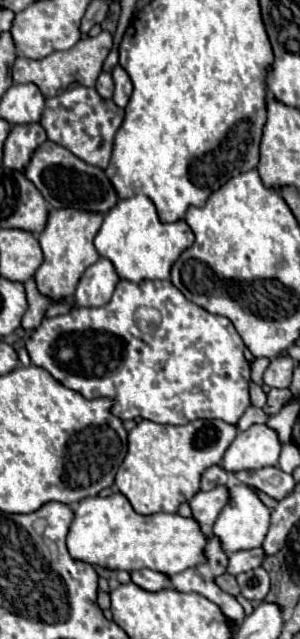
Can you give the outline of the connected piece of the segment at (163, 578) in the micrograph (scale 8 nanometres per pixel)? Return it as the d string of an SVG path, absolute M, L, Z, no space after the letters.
M148 568L132 572L132 582L138 584L140 588L144 588L144 590L150 590L150 592L158 592L162 588L172 586L172 582L170 582L170 578L166 574L154 572L154 570L148 570Z

